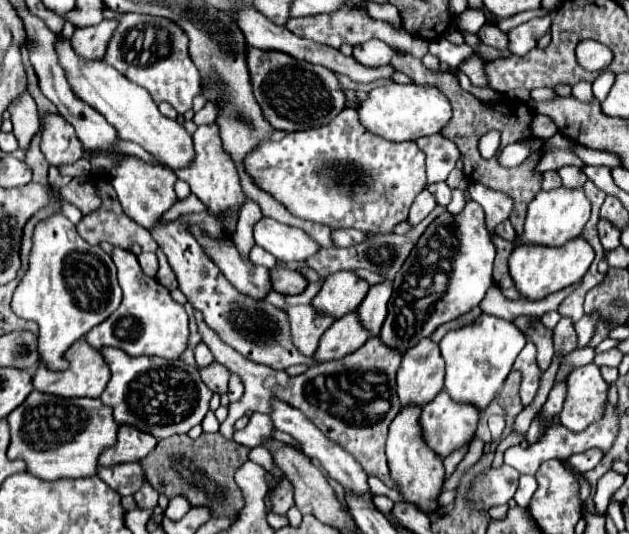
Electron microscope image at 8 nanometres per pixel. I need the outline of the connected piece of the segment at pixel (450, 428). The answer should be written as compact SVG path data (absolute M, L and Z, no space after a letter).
M441 391L429 405L425 405L421 409L423 439L425 439L427 447L431 451L435 451L435 455L439 455L441 459L445 459L453 451L471 443L471 439L475 437L475 431L477 431L477 421L479 421L479 411L475 407L465 405L465 403L453 403L453 399L449 399L449 395L445 391Z

